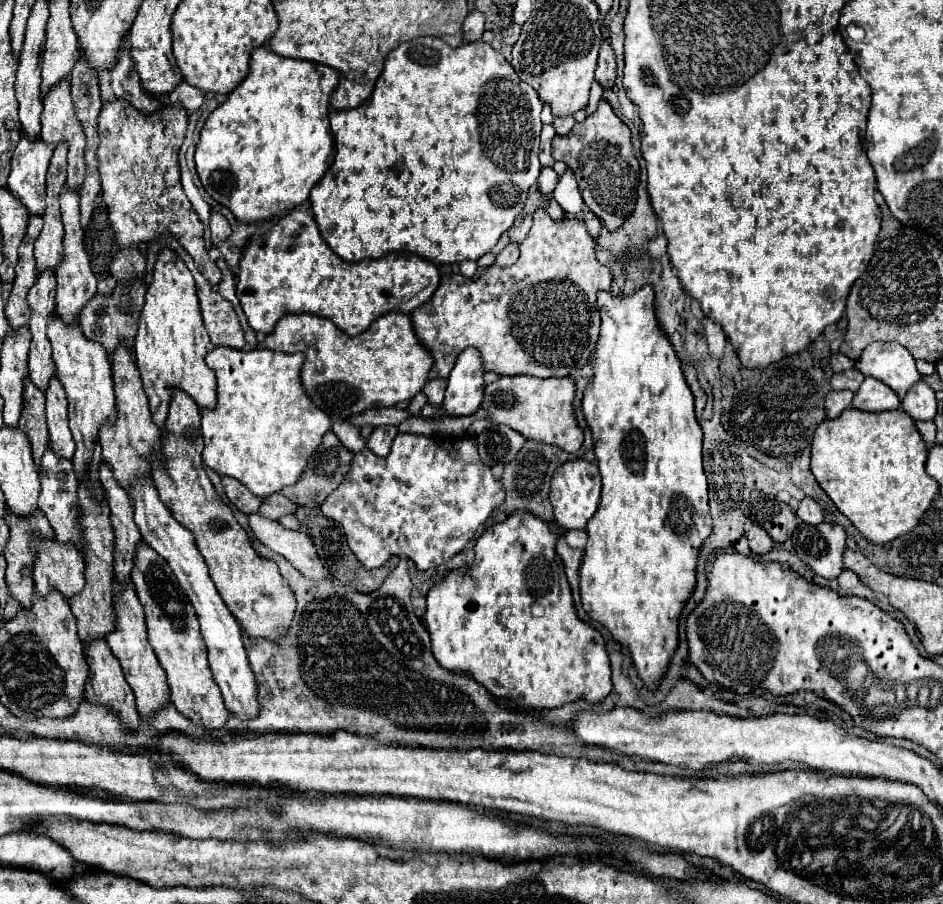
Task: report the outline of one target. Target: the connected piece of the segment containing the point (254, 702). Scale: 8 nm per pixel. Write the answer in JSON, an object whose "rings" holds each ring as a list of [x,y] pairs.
{"rings":[[[136,478],[134,480],[134,488],[132,488],[132,504],[134,504],[134,520],[136,526],[142,532],[144,542],[154,548],[172,568],[172,572],[176,574],[180,586],[184,588],[186,596],[190,598],[198,620],[200,620],[200,628],[208,646],[208,660],[210,660],[210,670],[214,674],[214,680],[222,692],[222,700],[228,708],[228,712],[232,716],[236,716],[238,720],[250,720],[256,718],[260,714],[260,702],[258,702],[258,684],[254,678],[254,672],[250,670],[248,664],[248,656],[244,650],[244,642],[242,642],[242,630],[236,624],[236,618],[230,614],[230,610],[226,608],[224,600],[220,598],[216,584],[212,582],[206,562],[200,556],[194,538],[190,534],[190,530],[186,530],[184,526],[180,526],[174,516],[170,514],[170,510],[164,506],[164,502],[158,498],[158,492],[152,484],[150,478]]]}

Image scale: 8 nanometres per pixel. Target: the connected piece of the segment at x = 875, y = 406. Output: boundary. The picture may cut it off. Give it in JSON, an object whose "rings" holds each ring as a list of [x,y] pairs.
{"rings":[[[866,376],[862,386],[858,388],[858,392],[854,394],[852,406],[858,410],[864,410],[864,412],[882,412],[882,410],[900,408],[900,398],[884,382],[876,380],[872,376]]]}

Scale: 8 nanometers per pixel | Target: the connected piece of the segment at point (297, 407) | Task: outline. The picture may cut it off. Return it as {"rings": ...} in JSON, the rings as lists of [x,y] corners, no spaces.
{"rings":[[[212,348],[206,354],[206,366],[216,374],[218,404],[214,410],[202,410],[202,436],[204,464],[216,470],[220,476],[230,476],[242,482],[252,494],[268,498],[280,492],[284,486],[296,484],[304,474],[310,454],[320,446],[322,436],[332,428],[332,420],[326,412],[318,410],[304,392],[300,380],[300,368],[304,354],[284,354],[270,348],[254,348],[250,352],[234,348]]]}

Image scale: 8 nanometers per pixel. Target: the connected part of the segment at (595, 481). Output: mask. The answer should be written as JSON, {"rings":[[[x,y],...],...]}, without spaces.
{"rings":[[[572,460],[572,462],[562,464],[554,472],[554,478],[550,484],[550,502],[552,502],[554,518],[558,526],[562,526],[564,530],[584,528],[588,520],[594,516],[594,512],[598,510],[600,490],[602,490],[602,482],[600,482],[600,472],[596,464],[586,462],[586,460]]]}

